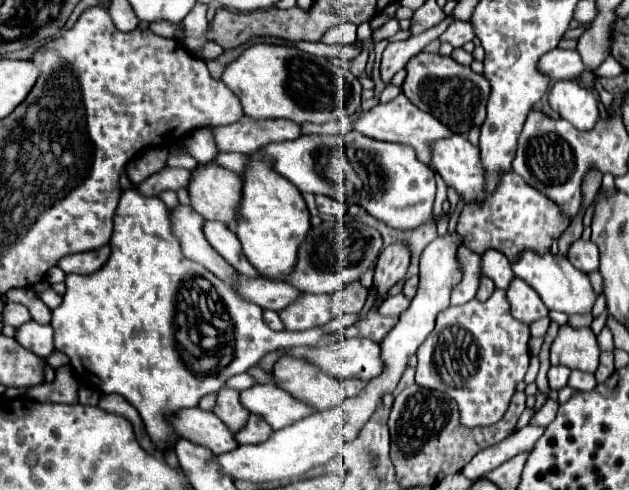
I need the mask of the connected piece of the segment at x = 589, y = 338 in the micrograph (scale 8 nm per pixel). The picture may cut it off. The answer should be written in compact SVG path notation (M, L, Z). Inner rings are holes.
M570 325L560 327L556 341L552 343L550 363L564 365L568 369L580 369L586 373L594 373L598 369L598 341L590 327L572 329Z

